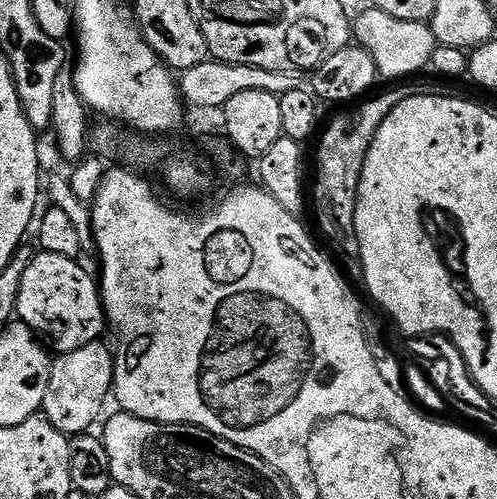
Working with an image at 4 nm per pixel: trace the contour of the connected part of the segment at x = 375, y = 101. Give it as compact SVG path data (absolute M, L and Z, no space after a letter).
M406 82L401 86L387 87L390 88L387 92L382 92L379 96L371 95L357 106L339 111L342 113L332 117L330 125L327 128L325 125L321 129L320 139L317 141L317 144L319 143L318 181L314 184L314 196L312 192L312 208L314 204L314 216L318 219L319 230L346 256L360 257L354 219L356 218L358 187L364 170L364 162L368 158L368 150L372 146L372 138L376 130L380 130L384 118L392 114L396 105L416 95L416 88L410 84L413 83Z

